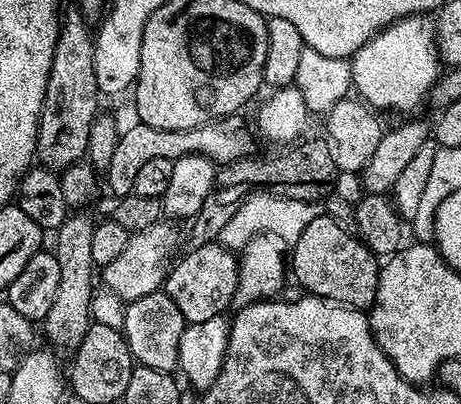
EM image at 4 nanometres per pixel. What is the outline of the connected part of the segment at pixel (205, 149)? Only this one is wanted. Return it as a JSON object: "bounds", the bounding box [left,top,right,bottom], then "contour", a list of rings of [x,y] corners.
{"bounds":[105,118,252,198],"contour":[[[235,118],[212,120],[210,124],[202,124],[189,130],[157,130],[153,126],[145,126],[138,122],[132,123],[132,128],[124,127],[119,134],[117,150],[113,150],[113,158],[105,170],[106,187],[107,184],[111,187],[112,197],[115,198],[132,195],[137,170],[141,170],[141,165],[153,158],[169,158],[176,161],[189,154],[201,154],[214,160],[216,165],[222,166],[252,155],[251,136],[237,121]]]}

